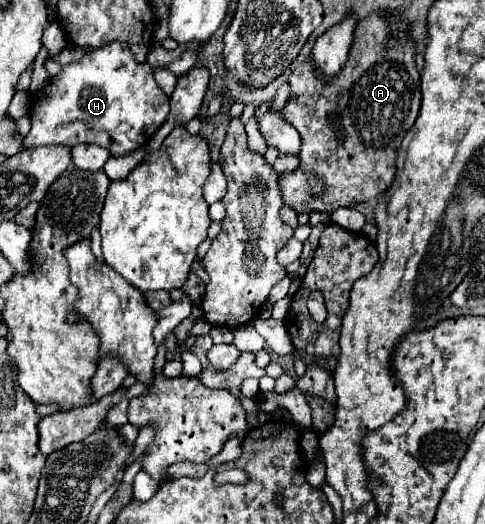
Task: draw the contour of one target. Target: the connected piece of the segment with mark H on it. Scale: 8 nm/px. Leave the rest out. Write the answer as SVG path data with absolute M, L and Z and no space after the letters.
M106 44L106 48L98 48L98 52L88 52L82 60L62 66L62 70L52 76L36 94L30 94L30 134L24 138L26 148L44 146L44 144L78 144L92 142L102 144L110 150L112 156L124 156L154 136L154 132L166 122L170 106L170 98L158 88L152 76L152 66L148 62L136 62L130 48L126 44Z

